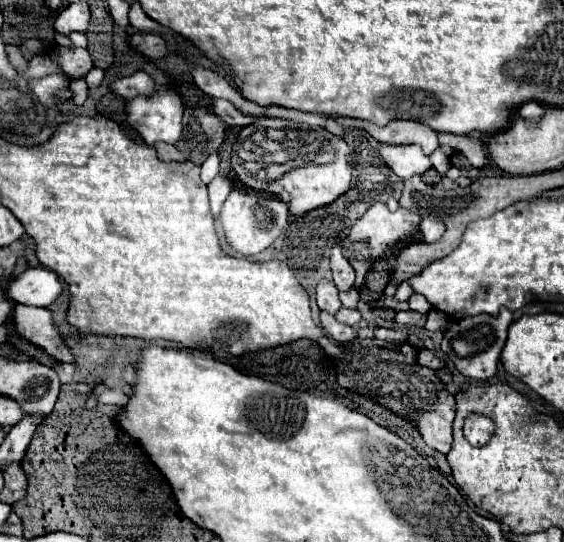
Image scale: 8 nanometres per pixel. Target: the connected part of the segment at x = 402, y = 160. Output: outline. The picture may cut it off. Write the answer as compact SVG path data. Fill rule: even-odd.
M379 145L379 153L387 167L401 179L423 175L431 167L429 157L417 145Z

